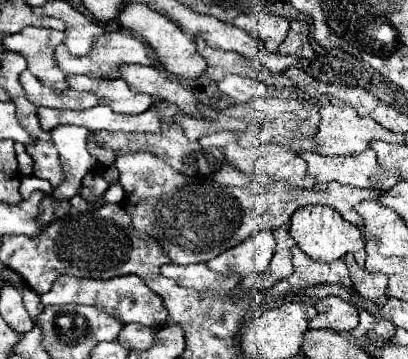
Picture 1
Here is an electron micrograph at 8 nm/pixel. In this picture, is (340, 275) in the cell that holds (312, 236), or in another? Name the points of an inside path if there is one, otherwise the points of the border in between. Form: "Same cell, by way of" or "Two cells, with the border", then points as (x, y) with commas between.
Two cells, with the border (295, 244), (297, 244), (297, 246), (300, 247), (300, 249), (310, 259), (315, 259), (321, 262), (332, 262), (344, 258)

